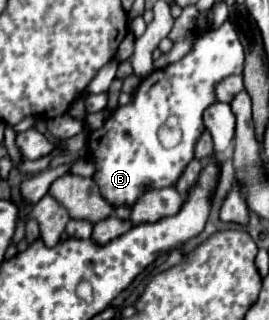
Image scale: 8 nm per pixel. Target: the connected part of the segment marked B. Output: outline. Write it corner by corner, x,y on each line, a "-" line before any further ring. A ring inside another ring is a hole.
230,22
218,30
204,32
190,54
180,62
172,62
162,70
154,70
148,78
136,88
132,102
120,106
104,122
102,128
90,132
90,154
94,152
96,174
94,180
100,186
102,196
110,204
128,204
132,206
136,198
144,192
144,186
152,182
156,188
172,186
180,178
186,164
194,158
194,144
204,132
202,112
216,102
214,86
230,76
240,74
244,66
244,48
238,40
238,34
-
168,116
178,116
178,140
174,146
162,144
160,128

